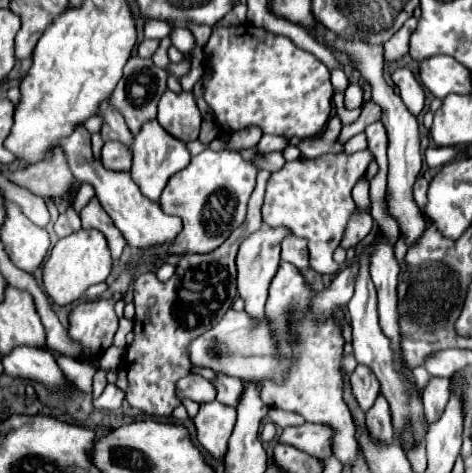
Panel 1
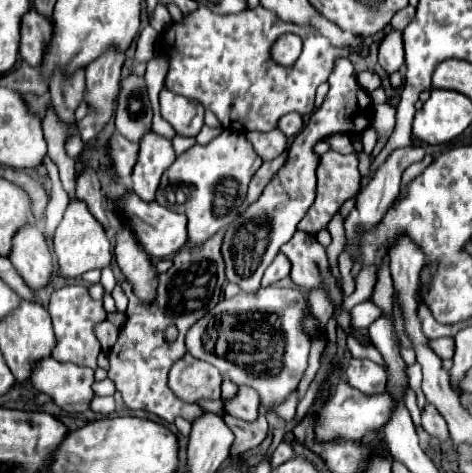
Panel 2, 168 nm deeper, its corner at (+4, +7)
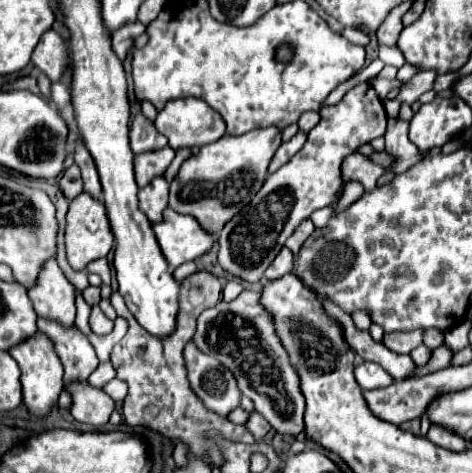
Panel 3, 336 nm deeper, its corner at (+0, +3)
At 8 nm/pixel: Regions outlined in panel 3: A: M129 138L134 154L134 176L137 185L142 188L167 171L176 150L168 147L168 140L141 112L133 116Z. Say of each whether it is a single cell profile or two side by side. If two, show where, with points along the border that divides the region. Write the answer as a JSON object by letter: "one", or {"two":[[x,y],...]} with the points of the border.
{"A":{"two":[[167,146],[158,148],[155,151],[134,155]]}}

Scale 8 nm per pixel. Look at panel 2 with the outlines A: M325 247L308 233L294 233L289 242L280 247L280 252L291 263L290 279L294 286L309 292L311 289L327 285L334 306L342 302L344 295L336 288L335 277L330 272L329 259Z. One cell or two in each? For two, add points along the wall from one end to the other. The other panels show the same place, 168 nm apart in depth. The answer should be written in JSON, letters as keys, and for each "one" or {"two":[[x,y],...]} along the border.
{"A":"one"}

